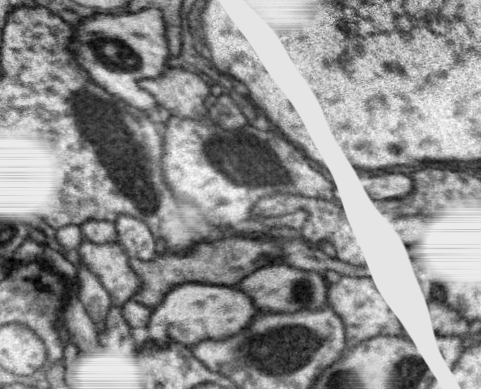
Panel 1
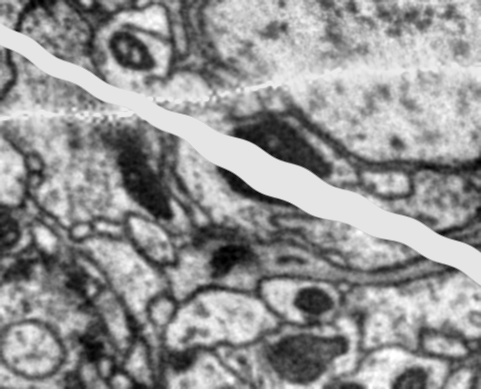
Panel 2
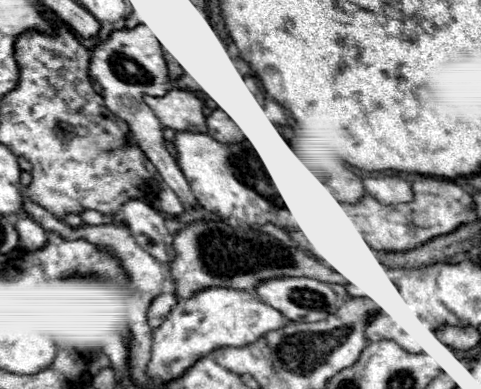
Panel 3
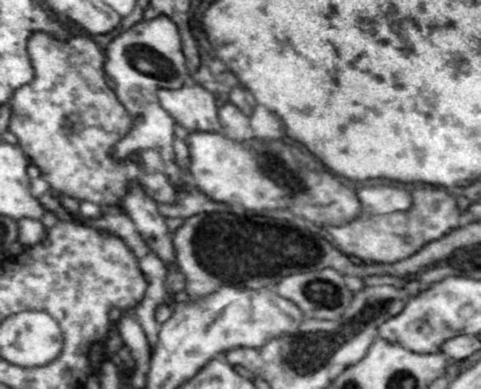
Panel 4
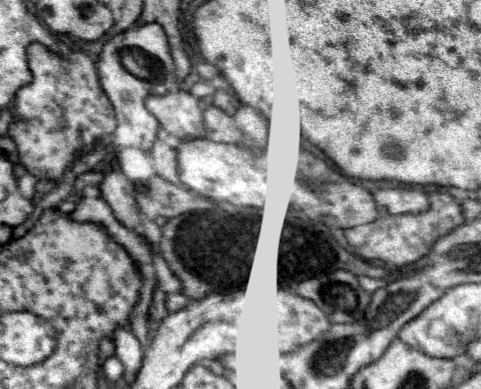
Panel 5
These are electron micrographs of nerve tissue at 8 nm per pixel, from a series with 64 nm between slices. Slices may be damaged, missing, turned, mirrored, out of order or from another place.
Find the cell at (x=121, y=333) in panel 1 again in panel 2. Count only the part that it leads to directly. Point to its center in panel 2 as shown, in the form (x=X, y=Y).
(x=136, y=364)

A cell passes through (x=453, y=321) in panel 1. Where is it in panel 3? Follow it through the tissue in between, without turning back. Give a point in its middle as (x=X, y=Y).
(x=461, y=338)

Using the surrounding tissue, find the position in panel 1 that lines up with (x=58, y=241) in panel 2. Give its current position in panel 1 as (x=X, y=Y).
(x=50, y=238)

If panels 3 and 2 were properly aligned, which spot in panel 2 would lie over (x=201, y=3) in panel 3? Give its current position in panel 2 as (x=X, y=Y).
(x=178, y=16)

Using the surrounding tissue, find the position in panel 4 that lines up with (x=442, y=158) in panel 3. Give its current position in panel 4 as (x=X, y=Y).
(x=436, y=163)

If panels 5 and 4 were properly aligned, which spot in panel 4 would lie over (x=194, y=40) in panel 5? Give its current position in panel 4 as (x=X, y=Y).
(x=206, y=40)

